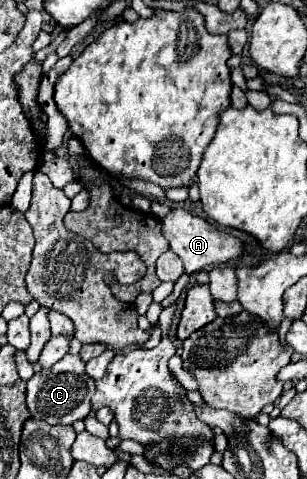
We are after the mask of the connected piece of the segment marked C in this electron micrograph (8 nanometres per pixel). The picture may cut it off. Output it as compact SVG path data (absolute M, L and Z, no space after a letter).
M67 354L49 370L41 370L26 384L27 408L35 420L43 420L47 424L73 424L75 420L83 420L91 412L91 396L95 394L95 380L91 380L85 372L85 364L79 356Z

